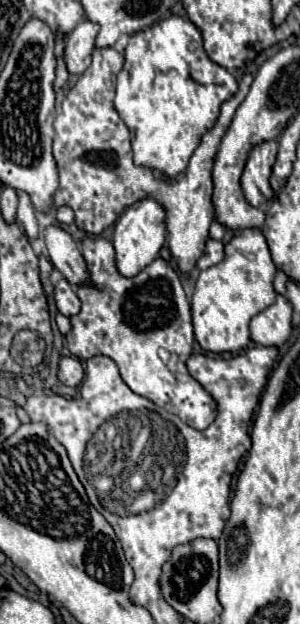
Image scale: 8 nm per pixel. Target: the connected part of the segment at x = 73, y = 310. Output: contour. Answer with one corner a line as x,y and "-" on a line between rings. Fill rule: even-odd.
67,280
57,282
55,302
57,302
57,308
63,316
77,316
81,312
81,300
79,300
79,296
75,294
73,286

